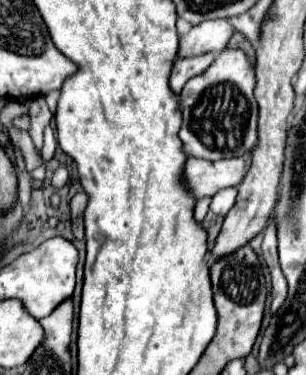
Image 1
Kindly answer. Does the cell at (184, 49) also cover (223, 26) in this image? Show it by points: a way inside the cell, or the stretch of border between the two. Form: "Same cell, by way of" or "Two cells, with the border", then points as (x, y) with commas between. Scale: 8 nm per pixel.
Same cell, by way of (188, 45)

